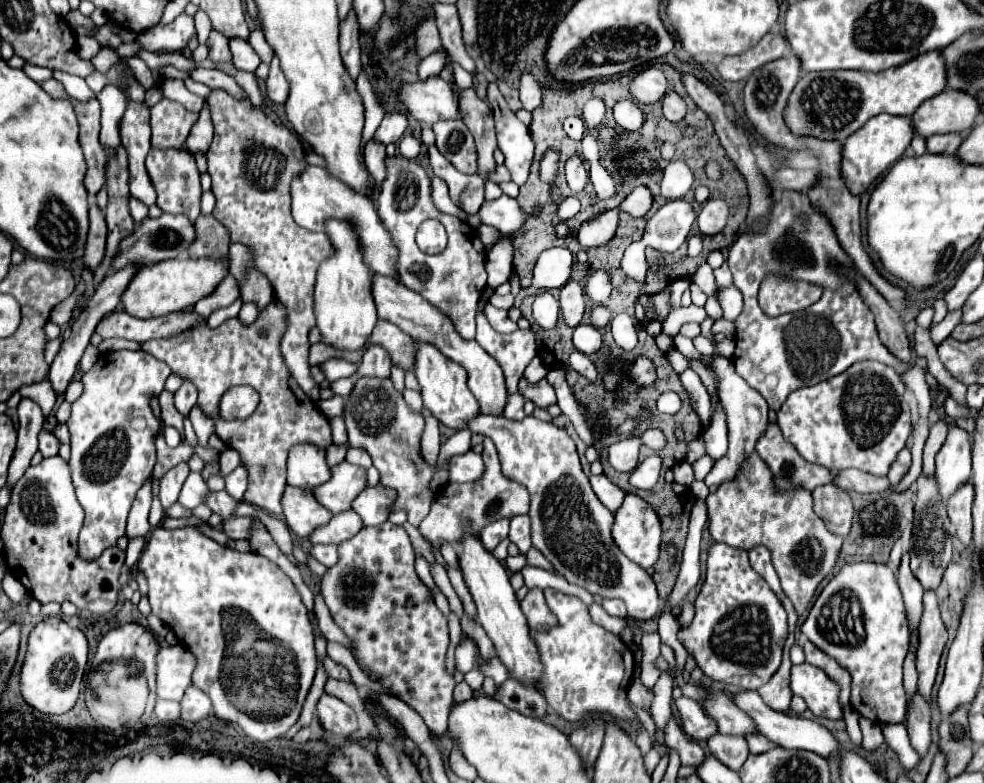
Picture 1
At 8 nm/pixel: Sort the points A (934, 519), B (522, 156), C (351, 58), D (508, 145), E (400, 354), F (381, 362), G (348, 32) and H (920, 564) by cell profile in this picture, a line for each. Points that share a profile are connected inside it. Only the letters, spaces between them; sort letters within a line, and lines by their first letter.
A H
B D
C G
E
F

